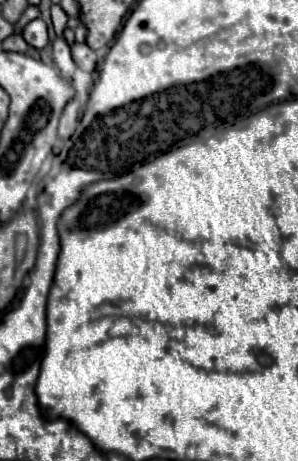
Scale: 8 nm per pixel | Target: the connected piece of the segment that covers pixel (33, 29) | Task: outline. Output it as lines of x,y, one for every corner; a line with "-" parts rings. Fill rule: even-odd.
42,18
30,20
30,22
26,24
26,28
22,30
22,36
24,36
24,40
26,40
30,46
34,46
34,48
38,48
38,50
46,48
48,42
50,42
50,38
48,38
48,28
46,28
46,24
44,24

